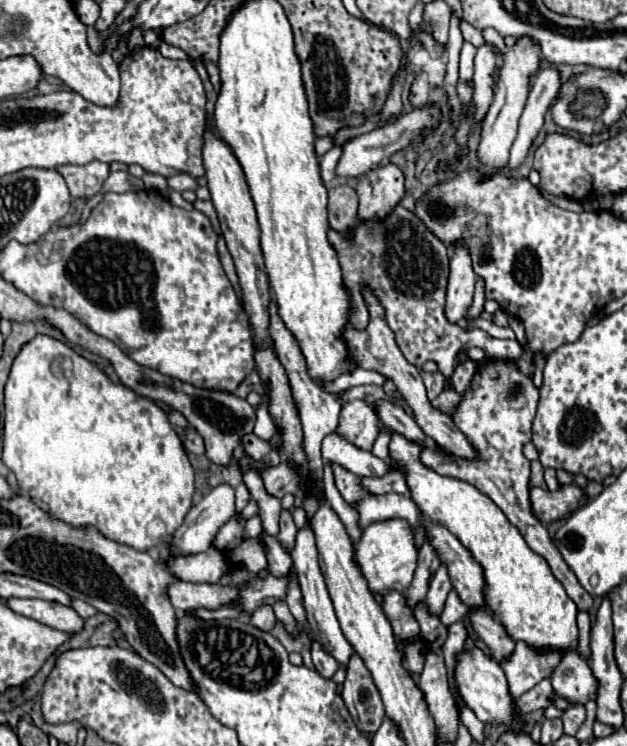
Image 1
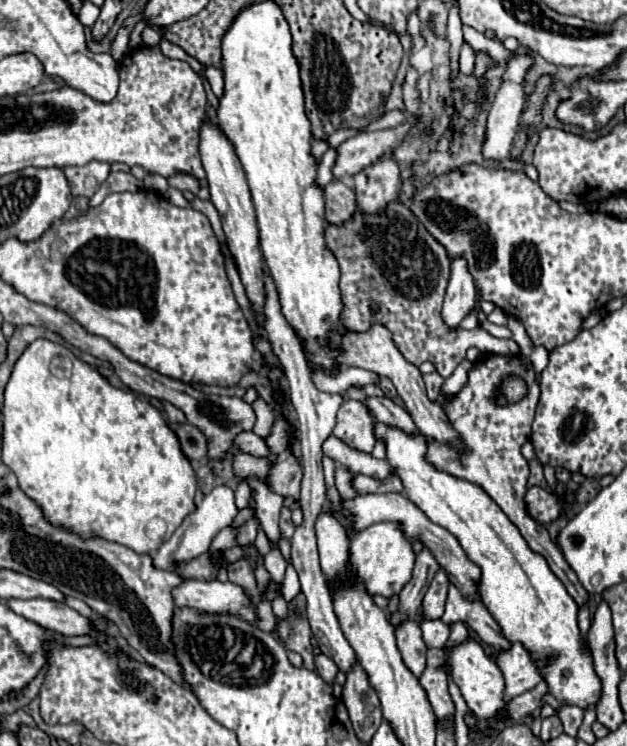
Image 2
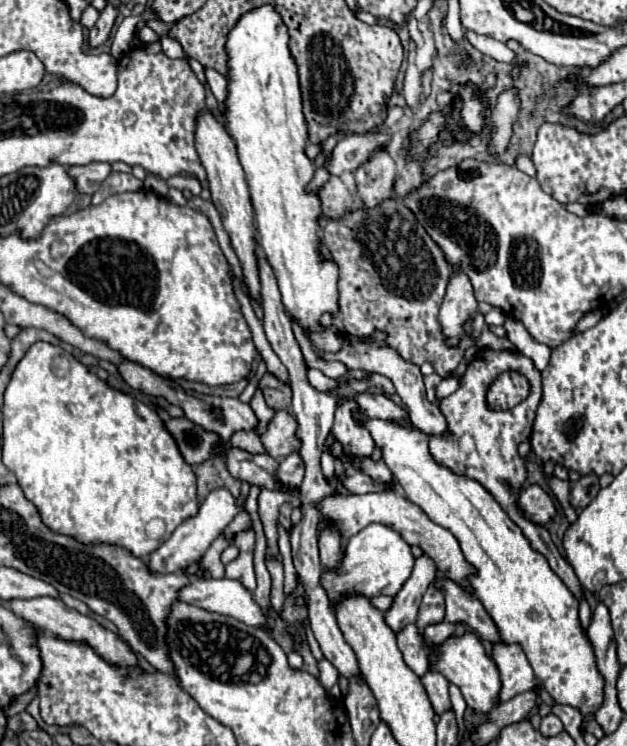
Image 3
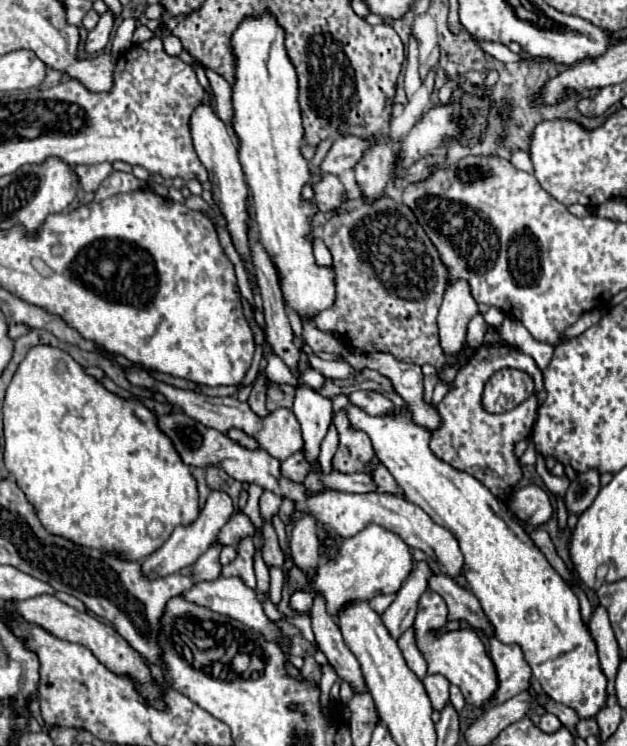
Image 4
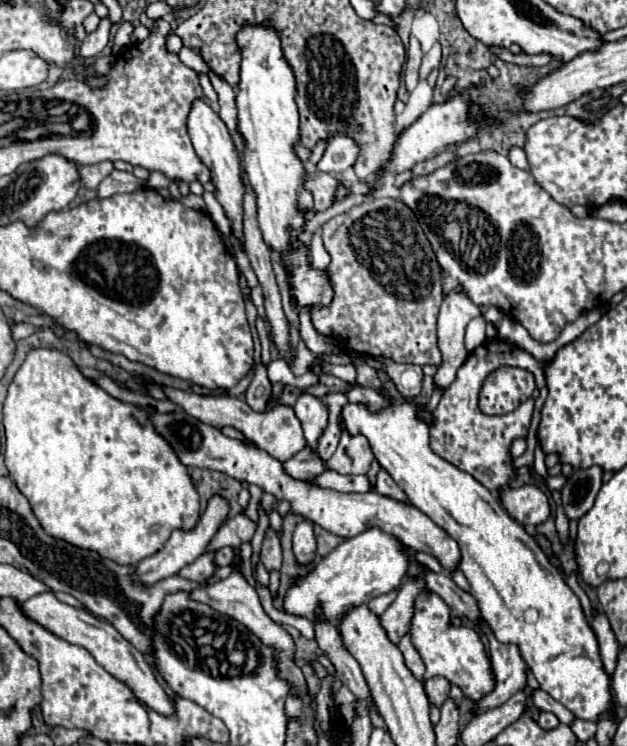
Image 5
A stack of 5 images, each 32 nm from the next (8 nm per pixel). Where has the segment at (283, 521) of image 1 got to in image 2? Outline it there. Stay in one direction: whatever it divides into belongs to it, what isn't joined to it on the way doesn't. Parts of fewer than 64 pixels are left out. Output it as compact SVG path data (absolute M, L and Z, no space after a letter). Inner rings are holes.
M284 506L282 512L280 512L280 530L282 530L282 534L284 534L286 538L290 538L292 532L294 532L294 524L292 524L292 520L290 520L290 508L288 508L288 506Z

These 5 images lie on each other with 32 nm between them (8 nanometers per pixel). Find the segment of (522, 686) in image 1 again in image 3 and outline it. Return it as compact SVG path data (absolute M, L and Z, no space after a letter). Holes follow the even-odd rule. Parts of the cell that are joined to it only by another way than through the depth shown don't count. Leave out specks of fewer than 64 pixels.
M492 642L492 660L496 662L502 678L502 702L536 686L538 680L524 656L524 650L518 644Z

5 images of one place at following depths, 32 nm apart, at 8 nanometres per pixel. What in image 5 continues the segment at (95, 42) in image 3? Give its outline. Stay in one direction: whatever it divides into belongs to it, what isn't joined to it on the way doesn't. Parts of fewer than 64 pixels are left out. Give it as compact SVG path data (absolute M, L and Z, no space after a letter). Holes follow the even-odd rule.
M104 18L104 20L100 20L98 30L92 32L92 34L88 34L82 40L82 44L78 48L78 56L84 58L84 60L98 56L102 52L102 48L108 44L108 34L110 34L110 20Z

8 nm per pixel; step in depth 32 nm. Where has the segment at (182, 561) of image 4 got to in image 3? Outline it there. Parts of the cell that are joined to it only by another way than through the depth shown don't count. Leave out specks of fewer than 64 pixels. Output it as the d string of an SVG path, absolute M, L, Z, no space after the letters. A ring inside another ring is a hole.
M218 488L218 490L212 490L204 504L200 506L198 514L186 522L182 522L174 532L172 536L156 550L148 556L148 566L150 566L150 572L160 572L160 574L168 574L168 572L180 572L184 568L188 568L190 564L194 564L196 560L200 560L200 556L208 550L208 546L220 536L220 532L230 524L230 520L238 514L238 506L232 498L232 494L224 488Z

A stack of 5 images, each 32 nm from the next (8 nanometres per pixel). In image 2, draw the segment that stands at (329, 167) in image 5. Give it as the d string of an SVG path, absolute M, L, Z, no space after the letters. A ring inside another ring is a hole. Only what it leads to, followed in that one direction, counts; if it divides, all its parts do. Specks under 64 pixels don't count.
M408 118L406 124L400 124L396 128L380 130L380 132L360 132L358 136L344 140L336 148L336 160L334 160L332 174L352 174L354 176L358 170L370 166L380 156L390 154L396 140L402 140L408 134L414 120L416 118Z

